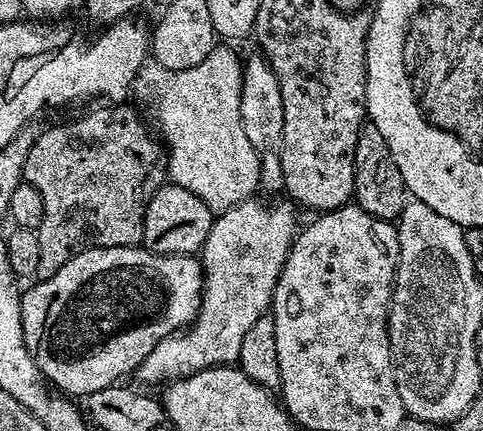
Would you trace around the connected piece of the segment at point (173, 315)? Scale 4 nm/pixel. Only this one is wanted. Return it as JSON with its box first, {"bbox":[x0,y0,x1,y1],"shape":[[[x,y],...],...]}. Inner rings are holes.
{"bbox":[21,245,202,399],"shape":[[[136,245],[84,249],[68,259],[56,275],[34,283],[27,293],[25,290],[21,294],[24,343],[34,354],[43,378],[55,390],[78,399],[119,384],[129,373],[131,376],[156,343],[185,330],[202,306],[202,263],[197,256],[185,253],[160,255]]]}

